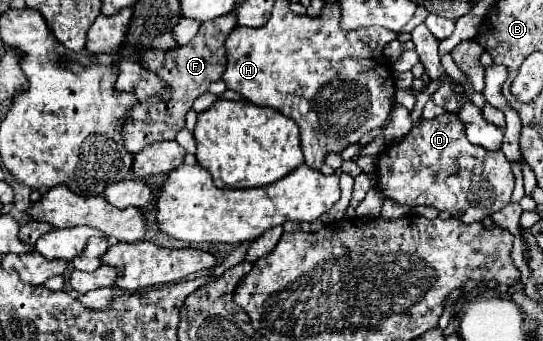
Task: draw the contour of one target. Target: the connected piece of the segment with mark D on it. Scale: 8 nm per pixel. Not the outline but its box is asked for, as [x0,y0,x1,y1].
[379,113,515,223]

